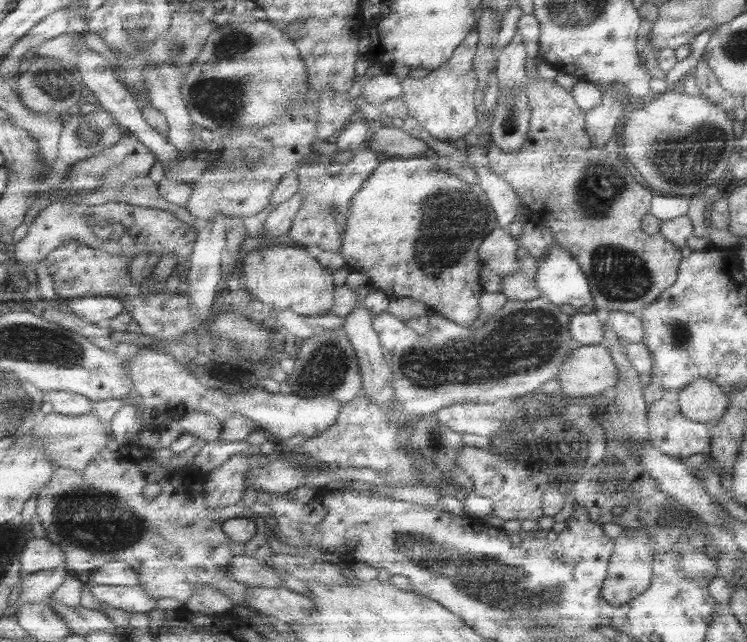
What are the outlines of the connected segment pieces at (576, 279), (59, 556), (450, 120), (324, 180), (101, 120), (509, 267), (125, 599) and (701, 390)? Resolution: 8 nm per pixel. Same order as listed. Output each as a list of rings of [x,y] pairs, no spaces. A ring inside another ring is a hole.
[[[558,243],[550,245],[546,257],[538,260],[535,285],[552,304],[582,308],[593,302],[588,279],[578,261]]]
[[[48,536],[34,537],[26,543],[22,553],[22,572],[31,575],[40,571],[67,566],[67,552],[63,546],[51,541]]]
[[[474,30],[454,49],[446,64],[443,64],[436,70],[431,70],[423,78],[416,79],[408,76],[401,82],[402,94],[399,98],[407,107],[409,116],[415,118],[418,124],[435,139],[457,141],[463,139],[466,134],[469,134],[478,125],[476,102],[474,102],[474,93],[478,88],[478,79],[473,67],[473,58],[475,57],[478,43],[479,36]]]
[[[365,146],[352,151],[352,160],[335,170],[331,170],[327,165],[302,165],[298,172],[305,202],[304,207],[298,211],[297,218],[294,219],[293,228],[287,237],[288,242],[294,246],[319,247],[324,251],[341,253],[342,236],[351,213],[352,200],[376,171],[381,159],[382,157],[374,150]]]
[[[98,105],[89,115],[78,114],[66,119],[60,158],[69,165],[84,162],[120,143],[124,132],[115,117]]]
[[[496,226],[480,244],[478,255],[482,266],[494,270],[498,276],[504,278],[519,269],[516,256],[518,248],[517,240],[510,236],[507,229]]]
[[[141,585],[89,587],[92,595],[104,605],[130,613],[151,614],[158,608],[158,600],[152,598]]]
[[[708,379],[692,380],[679,391],[678,399],[682,416],[704,424],[720,420],[729,406],[729,398],[722,388]]]

